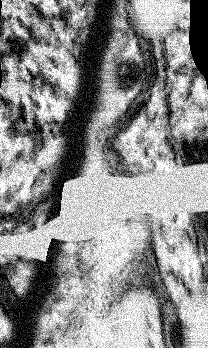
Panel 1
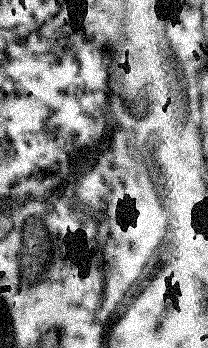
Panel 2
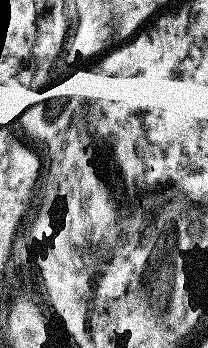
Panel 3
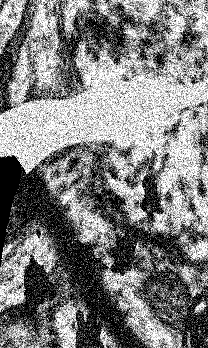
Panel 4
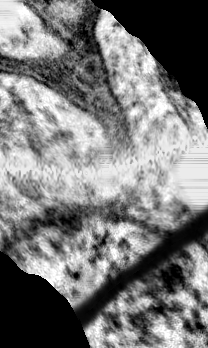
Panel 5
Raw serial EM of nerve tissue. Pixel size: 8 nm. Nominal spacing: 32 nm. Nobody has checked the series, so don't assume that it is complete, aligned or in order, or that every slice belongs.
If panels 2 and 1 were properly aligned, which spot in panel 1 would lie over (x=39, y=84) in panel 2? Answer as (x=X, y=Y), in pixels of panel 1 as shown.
(x=63, y=74)

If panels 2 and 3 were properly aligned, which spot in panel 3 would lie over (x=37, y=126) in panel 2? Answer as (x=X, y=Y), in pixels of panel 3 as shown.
(x=152, y=135)

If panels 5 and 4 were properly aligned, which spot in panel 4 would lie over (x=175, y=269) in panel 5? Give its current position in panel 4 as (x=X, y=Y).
(x=88, y=24)

